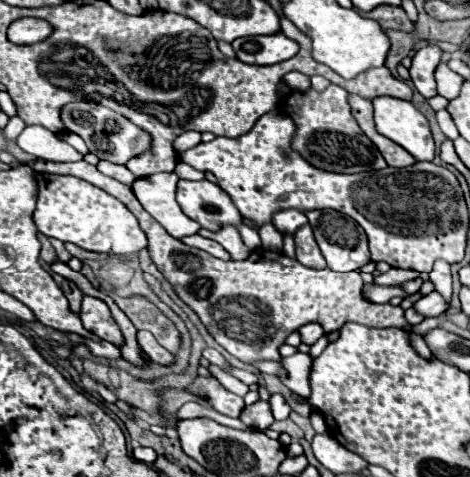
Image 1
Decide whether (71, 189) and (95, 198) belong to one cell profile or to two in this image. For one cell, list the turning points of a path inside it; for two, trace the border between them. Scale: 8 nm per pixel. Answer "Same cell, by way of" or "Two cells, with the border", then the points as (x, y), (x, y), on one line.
Same cell, by way of (83, 189)

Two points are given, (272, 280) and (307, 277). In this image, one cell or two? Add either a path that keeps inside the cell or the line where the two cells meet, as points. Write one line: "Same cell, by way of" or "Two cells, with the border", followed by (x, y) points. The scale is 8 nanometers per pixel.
Same cell, by way of (289, 278)

